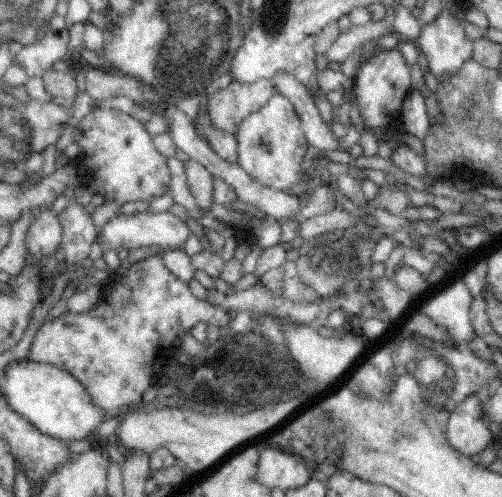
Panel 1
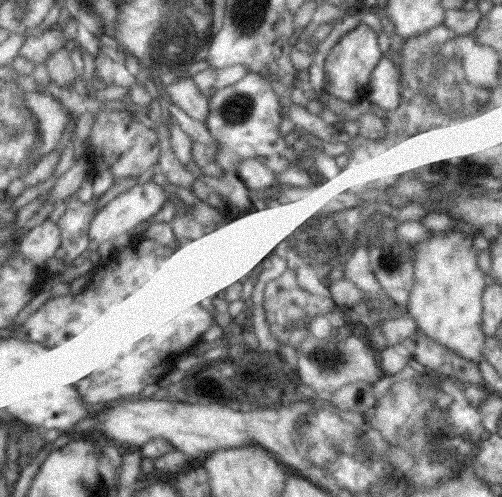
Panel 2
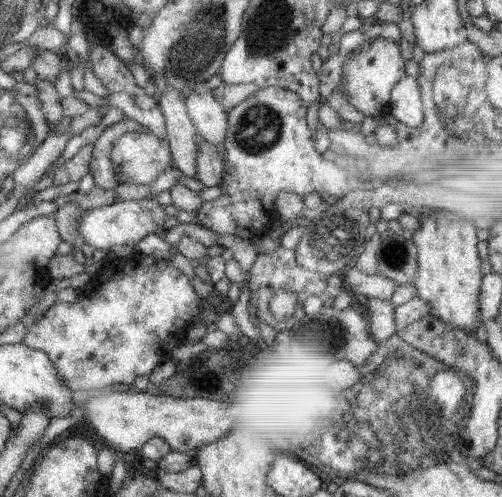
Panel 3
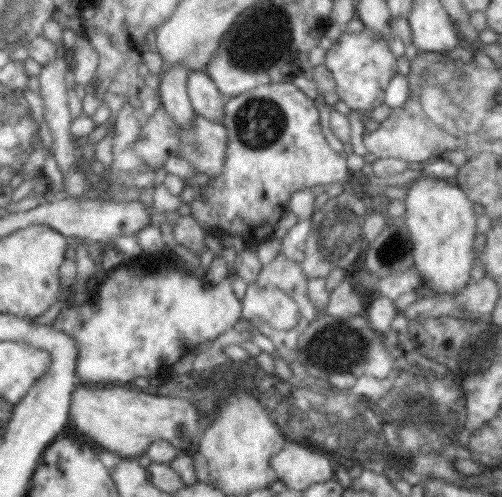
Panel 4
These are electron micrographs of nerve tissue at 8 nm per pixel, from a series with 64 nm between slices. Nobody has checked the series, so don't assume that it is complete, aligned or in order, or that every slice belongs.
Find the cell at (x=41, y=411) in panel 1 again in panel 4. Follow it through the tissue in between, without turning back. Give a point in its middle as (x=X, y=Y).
(x=10, y=367)

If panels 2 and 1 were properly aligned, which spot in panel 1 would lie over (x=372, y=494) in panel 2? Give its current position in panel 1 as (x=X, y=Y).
(x=344, y=457)

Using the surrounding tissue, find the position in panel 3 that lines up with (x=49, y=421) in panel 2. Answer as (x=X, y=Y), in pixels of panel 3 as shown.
(x=46, y=412)

